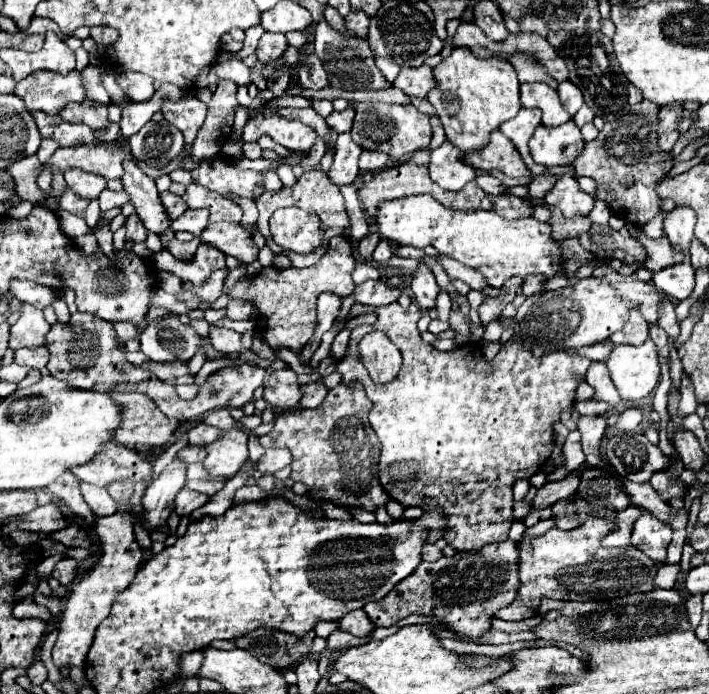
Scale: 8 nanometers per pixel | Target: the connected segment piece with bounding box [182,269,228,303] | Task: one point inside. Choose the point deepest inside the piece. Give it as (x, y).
(211, 289)

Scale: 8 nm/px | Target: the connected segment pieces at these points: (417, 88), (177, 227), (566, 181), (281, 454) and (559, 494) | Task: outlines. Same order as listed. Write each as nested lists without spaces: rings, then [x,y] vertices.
[[[422,65],[422,67],[404,67],[398,75],[398,79],[394,81],[394,87],[402,89],[404,93],[412,95],[412,97],[428,97],[428,93],[436,87],[436,79],[432,73],[432,67]]]
[[[188,209],[182,217],[174,219],[172,229],[174,231],[188,231],[196,237],[200,237],[200,233],[208,227],[208,209]]]
[[[560,177],[556,185],[546,193],[544,203],[562,209],[564,217],[572,217],[574,213],[588,215],[594,207],[594,197],[584,193],[574,177]]]
[[[268,449],[264,453],[264,457],[258,461],[256,469],[266,475],[274,475],[278,469],[290,465],[290,461],[292,461],[292,457],[290,457],[288,449]]]
[[[570,473],[566,479],[558,481],[558,483],[546,483],[542,489],[538,489],[536,497],[532,499],[532,509],[530,511],[538,511],[544,507],[552,507],[552,503],[566,499],[568,495],[572,495],[578,489],[578,473]]]

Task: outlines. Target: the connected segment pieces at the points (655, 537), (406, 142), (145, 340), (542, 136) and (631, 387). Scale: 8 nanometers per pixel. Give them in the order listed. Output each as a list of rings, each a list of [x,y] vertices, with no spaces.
[[[642,513],[642,517],[634,523],[632,545],[644,551],[658,565],[666,563],[666,549],[672,541],[670,525],[656,519],[652,513]]]
[[[356,103],[356,117],[350,131],[352,139],[370,151],[382,151],[392,161],[408,153],[426,149],[432,139],[432,125],[428,115],[420,113],[414,105],[386,105],[386,103]]]
[[[162,317],[150,323],[140,335],[142,353],[156,363],[188,363],[200,349],[200,335],[178,321],[178,317]]]
[[[570,119],[560,127],[536,127],[534,137],[530,139],[530,155],[536,163],[542,165],[568,165],[584,149],[584,139],[580,127]]]
[[[652,339],[640,347],[616,345],[606,361],[622,401],[640,401],[652,393],[660,379],[658,351]]]

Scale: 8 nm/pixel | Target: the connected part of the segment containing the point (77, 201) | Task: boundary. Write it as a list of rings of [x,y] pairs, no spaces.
[[[66,189],[66,191],[60,195],[60,209],[66,209],[66,211],[70,211],[70,213],[74,213],[74,215],[80,215],[80,217],[82,217],[84,209],[88,207],[88,203],[90,203],[90,199],[78,197],[72,189]]]

